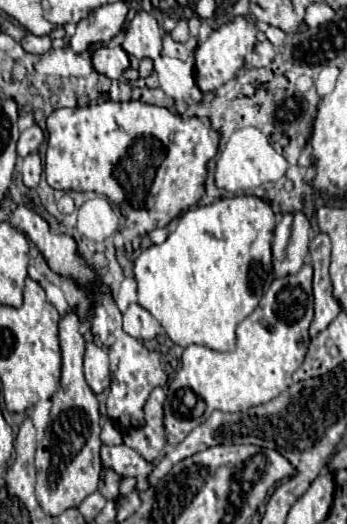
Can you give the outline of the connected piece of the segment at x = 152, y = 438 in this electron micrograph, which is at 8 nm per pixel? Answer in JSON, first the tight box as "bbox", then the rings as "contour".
{"bbox":[122,387,166,463],"contour":[[[156,387],[144,405],[144,425],[129,429],[122,434],[123,443],[138,451],[146,461],[152,461],[152,463],[156,463],[162,457],[164,445],[166,445],[164,423],[162,423],[164,399],[166,399],[166,393],[162,391],[162,387]]]}

